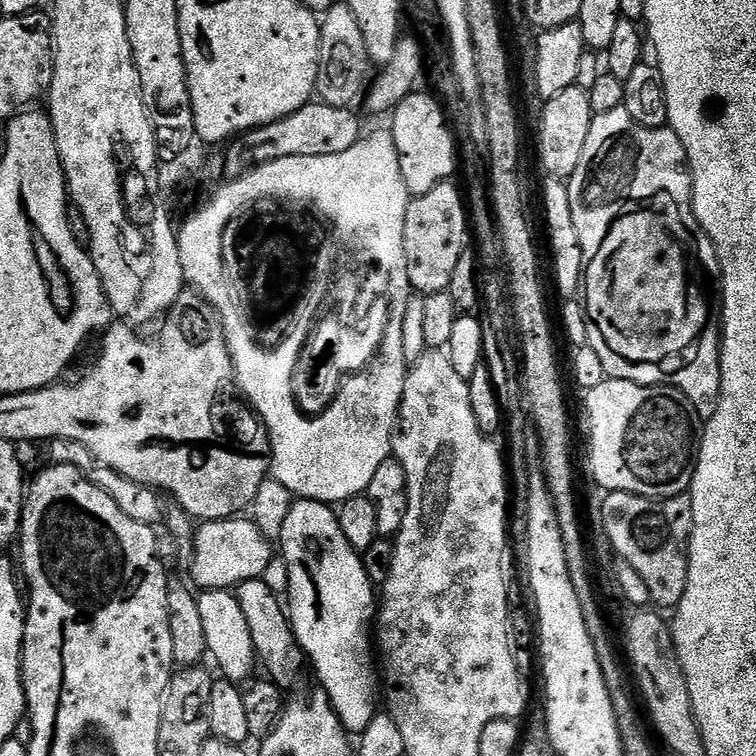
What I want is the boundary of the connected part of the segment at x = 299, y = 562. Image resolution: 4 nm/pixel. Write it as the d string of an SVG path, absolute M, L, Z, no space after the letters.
M303 498L297 499L289 510L282 525L278 548L289 570L286 611L296 641L310 661L310 668L316 671L319 687L328 695L341 724L349 733L362 733L378 714L378 668L374 663L374 617L378 612L378 596L372 593L374 585L364 569L361 553L354 551L350 542L346 542L339 515L329 505L321 500Z

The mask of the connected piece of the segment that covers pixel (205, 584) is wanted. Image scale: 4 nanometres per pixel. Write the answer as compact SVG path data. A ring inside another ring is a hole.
M229 518L226 520L210 520L201 523L196 530L194 555L190 561L192 580L200 590L232 590L248 580L259 580L263 577L267 564L273 560L274 548L263 536L252 518Z

